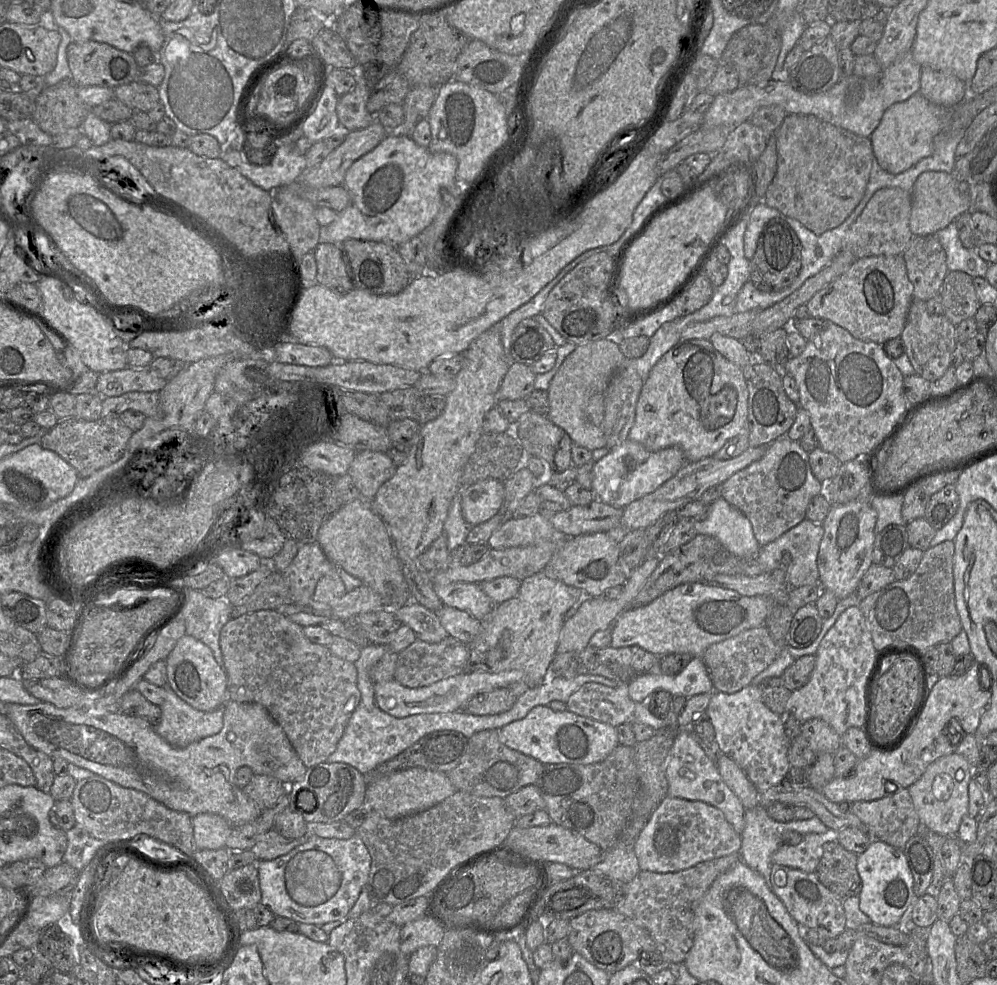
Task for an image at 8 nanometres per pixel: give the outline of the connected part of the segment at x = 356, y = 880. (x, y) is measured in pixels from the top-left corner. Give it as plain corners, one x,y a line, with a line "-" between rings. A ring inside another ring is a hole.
356,833
350,837
349,839
336,839
336,838
322,838
316,835
307,834
307,839
293,848
289,853
277,857
273,860
259,860
256,863
256,867
258,870
258,877
260,882
261,889
261,903
268,906
274,913
275,916
282,916
286,918
293,919
297,923
305,923
305,924
315,924
318,926
322,926
328,922
333,921
345,921
348,913
353,908
355,902
357,901
361,890
367,884
369,878
369,872
371,868
371,856
370,853
363,843
359,834

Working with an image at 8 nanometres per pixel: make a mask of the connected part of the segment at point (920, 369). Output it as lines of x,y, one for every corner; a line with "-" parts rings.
913,298
899,338
916,374
929,382
935,382
945,374
956,345
955,327
944,315
930,314
924,301

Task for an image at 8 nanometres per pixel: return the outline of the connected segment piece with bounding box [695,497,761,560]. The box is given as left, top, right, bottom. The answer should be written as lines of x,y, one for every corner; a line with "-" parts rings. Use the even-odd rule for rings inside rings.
720,497
708,510
708,516
695,523
697,534
716,538
736,557
750,560
759,554
761,545
756,540
751,522
734,506

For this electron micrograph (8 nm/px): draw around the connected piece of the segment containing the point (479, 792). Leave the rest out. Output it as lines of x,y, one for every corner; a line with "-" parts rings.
499,729
484,730
468,739
468,747
461,762
447,775
456,790
481,797
505,799
519,789
536,784
543,772
543,764
500,741

